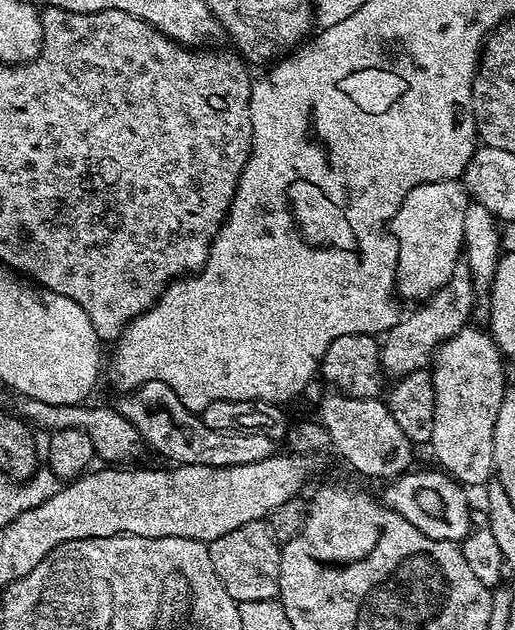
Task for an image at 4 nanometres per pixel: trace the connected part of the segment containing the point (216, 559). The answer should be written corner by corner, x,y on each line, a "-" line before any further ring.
265,521
241,525
210,542
208,548
212,566
234,602
273,601
277,597
281,547

